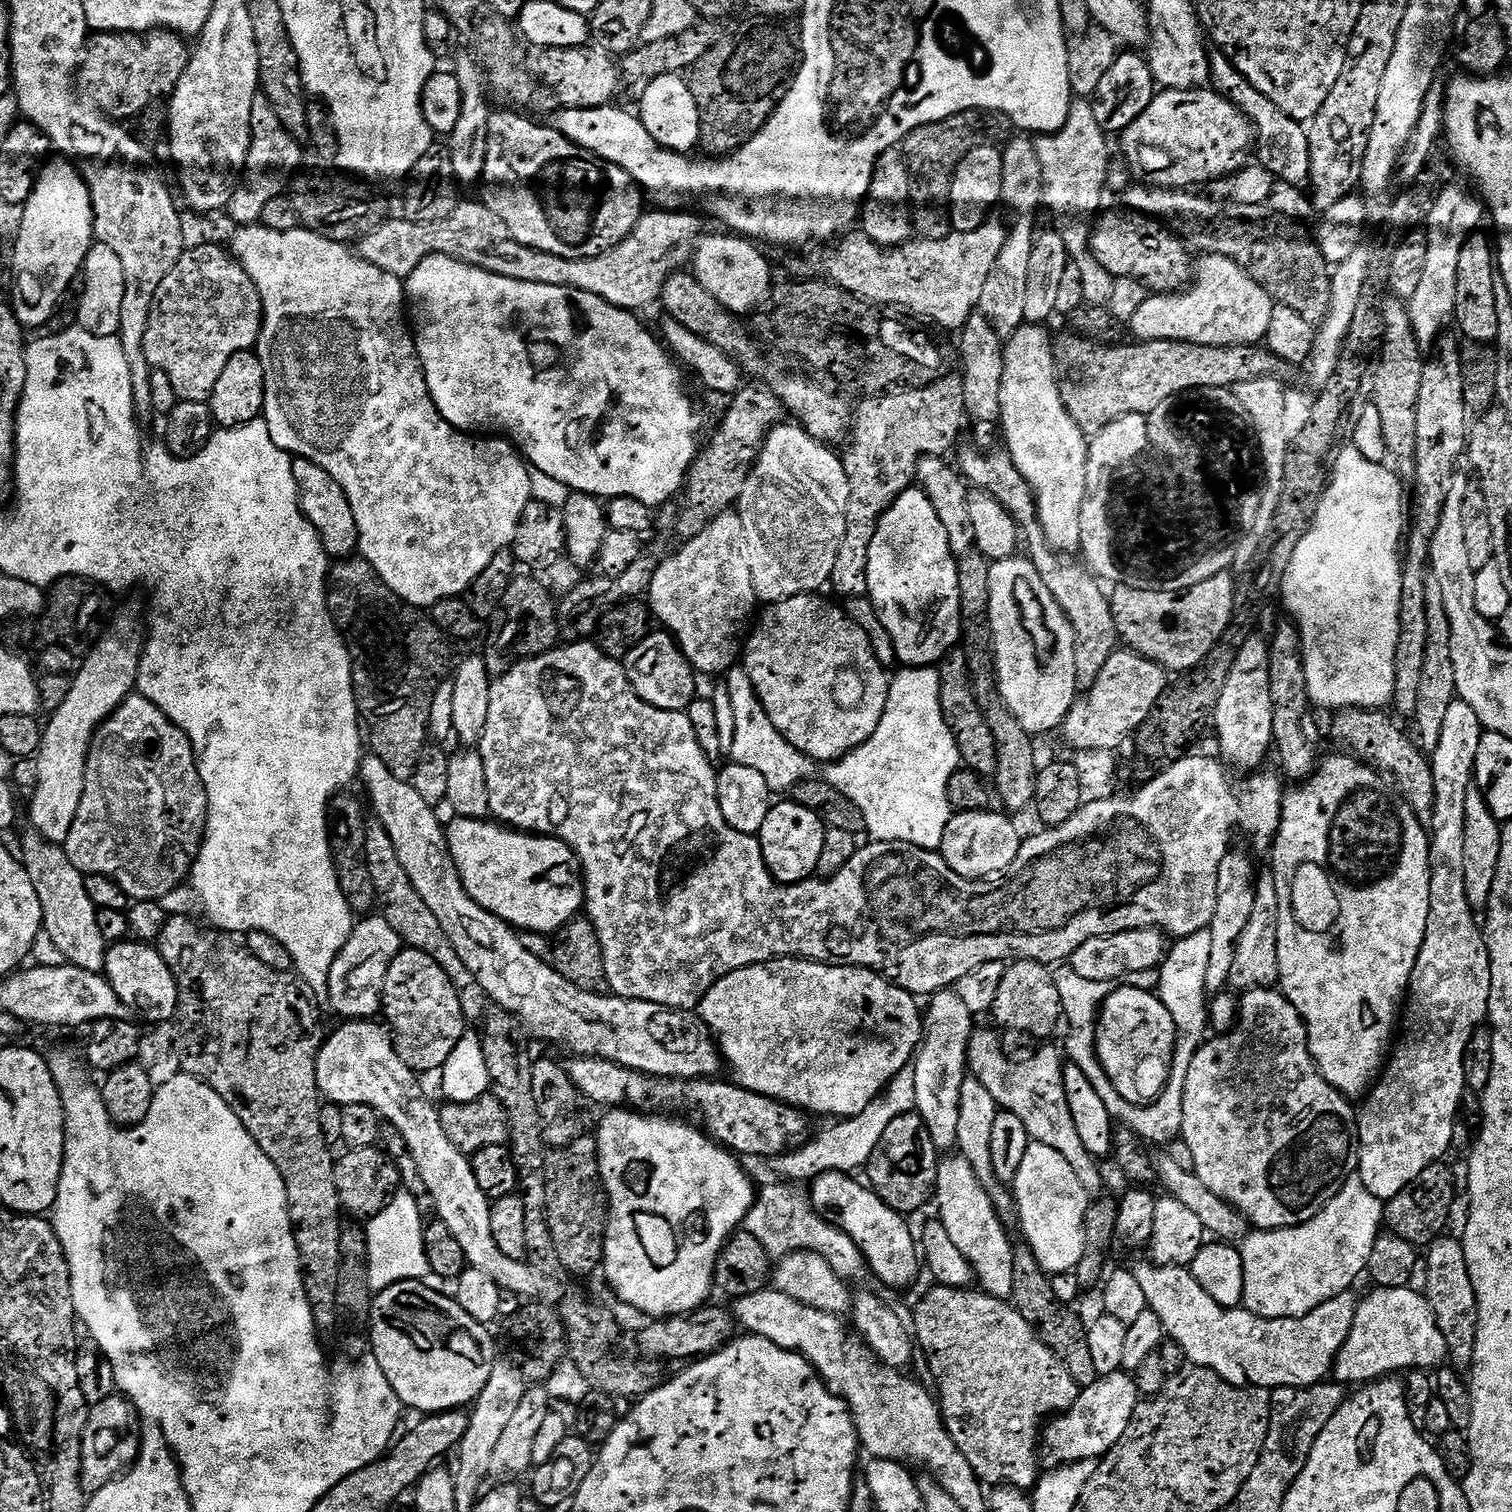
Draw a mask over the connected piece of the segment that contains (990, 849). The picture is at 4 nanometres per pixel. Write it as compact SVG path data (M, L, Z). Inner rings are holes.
M992 811L956 812L946 826L938 851L950 870L954 870L954 874L967 880L983 880L1007 873L1008 867L1014 862L1022 843L1022 835L1003 816L1003 811Z

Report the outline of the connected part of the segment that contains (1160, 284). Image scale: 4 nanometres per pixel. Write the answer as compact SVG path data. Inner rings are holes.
M1118 210L1101 213L1097 217L1099 220L1095 224L1093 232L1089 233L1089 248L1092 251L1092 257L1098 264L1105 267L1114 278L1134 277L1154 294L1171 294L1186 288L1191 283L1194 264L1192 258L1188 256L1189 249L1185 243L1177 235L1172 236L1168 232L1170 230L1155 219Z

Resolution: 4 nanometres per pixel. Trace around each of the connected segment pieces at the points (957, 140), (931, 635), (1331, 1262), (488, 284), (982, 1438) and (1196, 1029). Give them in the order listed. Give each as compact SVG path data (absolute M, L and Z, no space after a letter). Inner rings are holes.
M971 108L959 116L922 126L908 135L902 142L902 151L910 178L912 226L919 239L946 238L954 231L950 211L950 190L960 157L987 144L999 145L1005 138L1011 137L1013 132L1014 125L1006 114L988 112L985 108Z
M919 486L897 496L876 523L864 575L868 579L867 599L876 607L901 665L936 666L957 647L962 636L959 627L953 626L960 619L957 563L950 542L946 542L946 529Z
M1353 1174L1310 1222L1293 1228L1249 1231L1239 1245L1244 1263L1243 1307L1267 1320L1298 1318L1310 1314L1310 1310L1322 1306L1322 1302L1349 1291L1353 1287L1352 1283L1365 1275L1370 1250L1374 1250L1374 1242L1382 1234L1384 1209L1382 1201L1366 1190L1366 1182L1362 1182L1360 1175Z
M425 256L406 277L404 295L410 309L410 327L416 337L416 349L424 371L424 387L428 389L434 406L438 406L441 418L450 422L450 426L459 432L487 434L511 442L532 468L542 470L542 474L550 474L550 478L558 478L558 482L580 494L587 493L597 498L629 496L638 498L638 502L643 504L657 506L666 503L676 491L680 492L685 487L688 468L698 453L696 435L700 432L700 416L684 389L685 373L678 367L667 347L640 325L636 317L639 315L627 308L616 308L610 302L582 290L506 278L464 264L453 256Z
M932 1286L932 1289L914 1304L914 1323L917 1327L915 1343L924 1351L924 1356L928 1359L928 1368L932 1371L932 1376L936 1379L935 1391L938 1393L938 1403L940 1405L940 1415L944 1418L944 1425L948 1428L950 1438L954 1438L954 1442L958 1446L958 1450L962 1450L962 1454L966 1458L966 1462L970 1462L970 1466L974 1470L974 1474L985 1485L995 1486L997 1484L1013 1484L1016 1488L1031 1490L1035 1488L1038 1479L1038 1471L1036 1472L1036 1456L1038 1460L1038 1441L1042 1436L1042 1427L1040 1423L1044 1419L1055 1417L1057 1414L1067 1413L1076 1404L1076 1399L1082 1395L1080 1385L1074 1382L1074 1378L1070 1378L1070 1374L1066 1370L1066 1366L1057 1356L1046 1347L1040 1340L1040 1335L1036 1333L1035 1328L1030 1326L1030 1322L1026 1322L1026 1318L1022 1318L1022 1314L1008 1300L999 1300L997 1296L989 1296L983 1290L975 1290L972 1292L965 1288L946 1288L941 1286Z
M1207 930L1195 932L1189 936L1179 937L1176 944L1167 949L1164 962L1158 969L1160 975L1159 997L1170 1010L1170 1018L1176 1027L1176 1048L1172 1052L1172 1069L1168 1075L1168 1084L1164 1088L1158 1102L1142 1104L1131 1109L1128 1116L1127 1131L1135 1132L1141 1141L1152 1144L1168 1144L1182 1133L1182 1102L1186 1074L1190 1070L1190 1062L1194 1062L1194 1054L1204 1044L1210 1021L1206 1007L1206 970L1210 970L1210 934Z

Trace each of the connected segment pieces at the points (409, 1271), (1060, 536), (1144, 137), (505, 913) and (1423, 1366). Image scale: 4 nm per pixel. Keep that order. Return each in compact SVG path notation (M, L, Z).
M403 1190L397 1191L384 1205L382 1211L366 1224L368 1257L366 1271L369 1289L389 1288L403 1280L423 1281L429 1275L424 1249L424 1225L420 1220L421 1203Z
M1025 322L1013 336L1007 337L1004 344L999 427L1002 436L1004 432L1007 453L1036 496L1036 516L1040 519L1040 529L1044 531L1049 546L1061 554L1076 554L1080 552L1079 515L1087 492L1089 437L1065 410L1060 397L1060 382L1056 379L1054 340L1048 337L1046 329L1044 324Z
M1211 87L1166 88L1157 91L1150 106L1134 118L1134 122L1119 137L1124 147L1124 160L1139 183L1154 188L1175 188L1188 190L1192 184L1207 185L1220 177L1229 176L1249 163L1254 148L1254 129L1252 123L1226 98L1222 98Z
M462 817L453 819L453 824L450 823L446 828L448 838L448 852L452 855L454 866L460 875L460 881L463 882L464 888L470 894L470 898L474 898L474 902L478 902L478 906L482 906L490 914L494 914L499 920L504 920L512 925L517 930L525 928L528 932L549 932L555 934L569 924L570 921L577 919L578 913L584 908L584 881L582 879L582 869L579 860L570 850L570 846L566 846L560 840L556 840L552 836L537 836L519 830L513 830L507 826L501 826L499 823L491 822L487 819L472 819L470 817Z
M1412 1286L1373 1287L1372 1293L1357 1303L1352 1332L1337 1353L1330 1371L1335 1383L1363 1386L1405 1370L1436 1370L1445 1363L1446 1338L1442 1338L1442 1330L1438 1330L1436 1315L1430 1310L1428 1299L1414 1289Z

